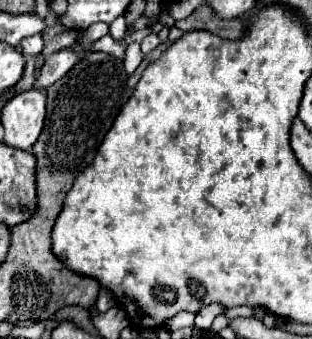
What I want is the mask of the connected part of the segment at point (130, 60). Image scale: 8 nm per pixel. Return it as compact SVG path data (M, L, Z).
M129 43L129 45L127 45L125 59L123 59L123 63L125 63L125 71L127 71L127 73L133 73L133 71L139 67L141 59L143 59L143 53L141 53L139 43Z

